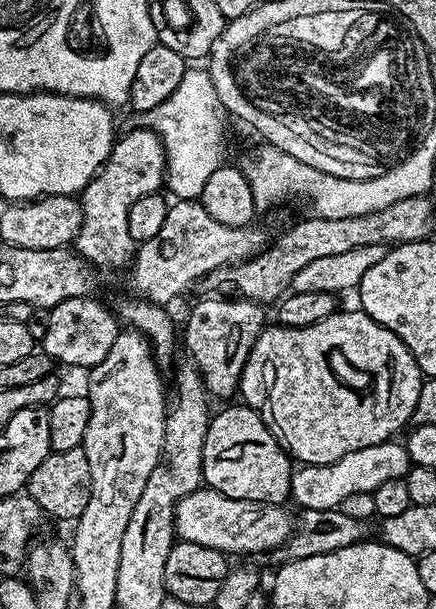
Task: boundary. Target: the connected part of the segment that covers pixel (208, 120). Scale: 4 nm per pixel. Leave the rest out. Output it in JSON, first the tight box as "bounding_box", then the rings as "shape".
{"bounding_box":[139,66,229,200],"shape":[[[193,66],[186,69],[179,86],[171,96],[160,103],[153,110],[142,113],[139,118],[140,125],[151,129],[160,138],[165,148],[166,161],[166,187],[174,192],[177,200],[197,200],[206,185],[207,178],[215,170],[224,165],[225,150],[227,148],[227,122],[229,115],[215,91],[214,83],[206,69]]]}

